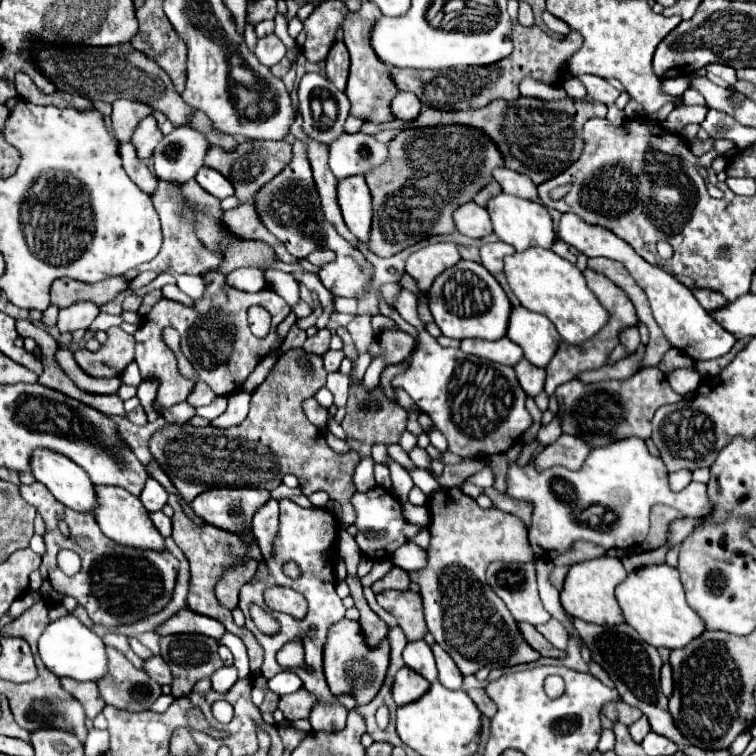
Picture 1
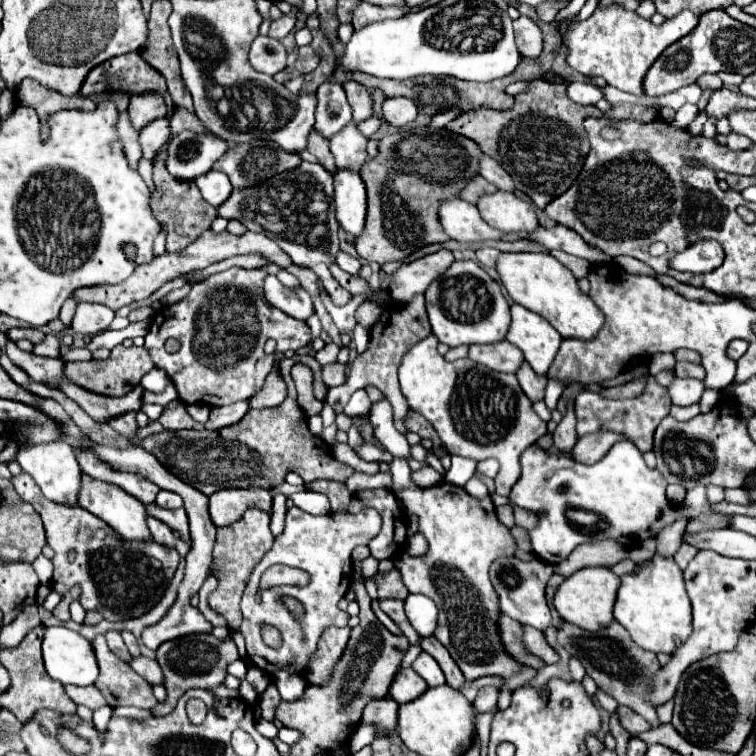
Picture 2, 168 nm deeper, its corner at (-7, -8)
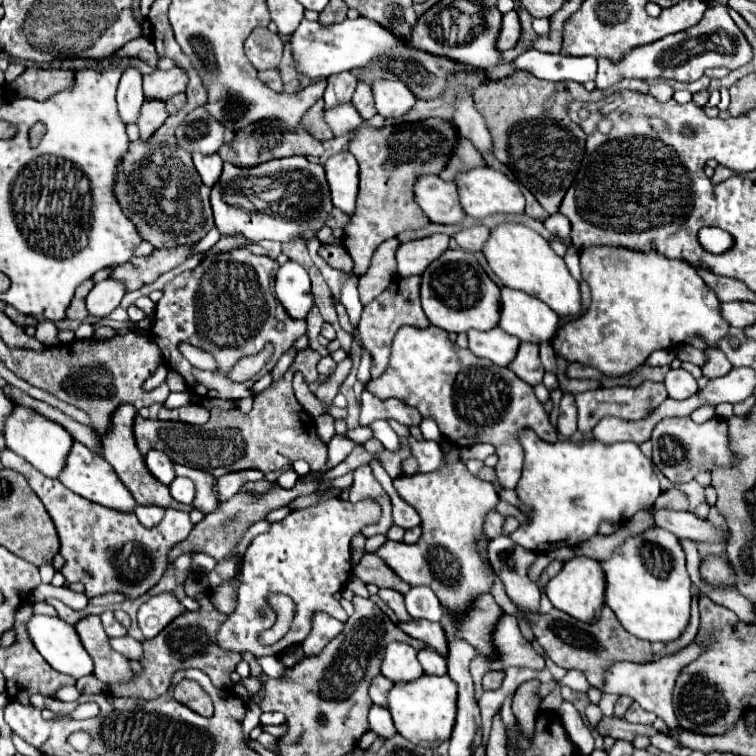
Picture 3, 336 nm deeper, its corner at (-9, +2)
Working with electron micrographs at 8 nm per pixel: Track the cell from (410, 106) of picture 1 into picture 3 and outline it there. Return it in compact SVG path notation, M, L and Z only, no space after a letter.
M374 81L372 85L376 111L382 117L402 117L416 103L414 93L402 81Z

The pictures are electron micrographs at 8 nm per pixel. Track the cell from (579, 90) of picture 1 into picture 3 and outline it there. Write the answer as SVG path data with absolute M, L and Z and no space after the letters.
M714 5L708 7L702 21L698 25L674 33L670 37L664 37L662 41L654 41L650 45L642 45L638 49L628 51L622 61L616 65L608 59L598 59L598 77L596 77L596 89L608 89L622 79L674 79L674 81L696 81L702 77L706 69L712 67L728 67L738 69L746 63L750 63L754 57L752 47L744 33L738 29L738 25L728 15L726 5Z

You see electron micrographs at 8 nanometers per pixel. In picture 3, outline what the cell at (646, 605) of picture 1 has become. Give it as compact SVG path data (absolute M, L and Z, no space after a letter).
M654 527L638 537L630 537L620 549L614 551L610 559L602 561L602 569L606 573L606 605L616 613L618 621L628 633L636 635L638 639L662 643L670 643L682 637L690 623L690 603L694 585L686 571L686 559L680 541L670 531Z

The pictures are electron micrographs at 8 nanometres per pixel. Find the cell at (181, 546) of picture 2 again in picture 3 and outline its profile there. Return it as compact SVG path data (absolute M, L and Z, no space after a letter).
M136 505L134 515L138 517L138 521L144 527L154 527L154 525L158 525L162 521L164 509L162 507L142 507L142 505Z

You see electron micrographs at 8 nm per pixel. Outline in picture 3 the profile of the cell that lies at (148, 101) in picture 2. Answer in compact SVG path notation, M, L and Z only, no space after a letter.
M172 67L170 71L156 69L150 75L144 75L144 97L168 101L172 95L182 93L186 83L186 73L178 67Z

